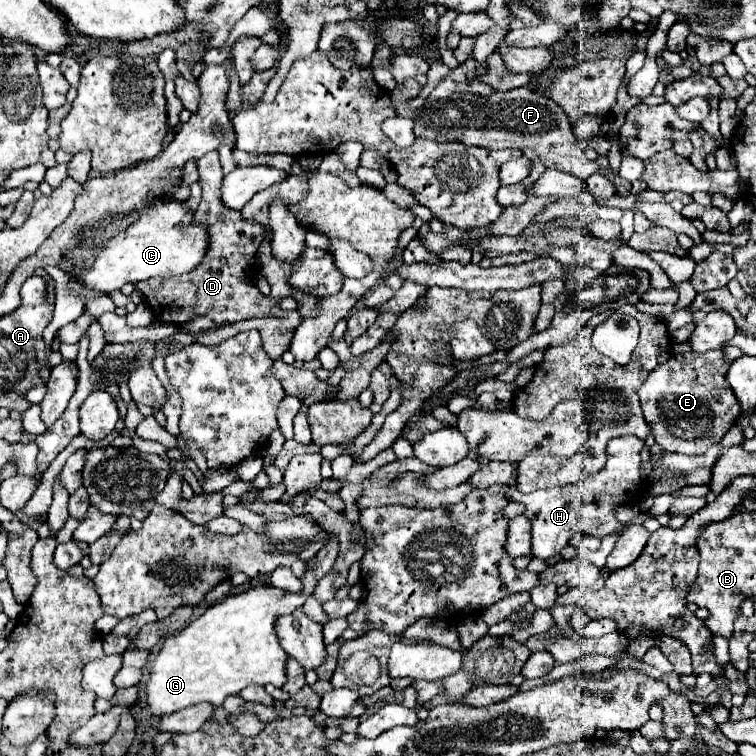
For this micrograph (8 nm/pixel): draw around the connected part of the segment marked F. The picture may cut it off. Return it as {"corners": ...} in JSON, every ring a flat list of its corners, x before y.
{"corners":[[517,88,509,92,495,90,489,96,455,92,449,98,437,100,425,108,415,118,415,136,429,138,437,142,461,142,465,146,481,146,487,150,517,148,527,158,541,158,547,168,569,172,581,180,587,180,591,174,605,174,621,196,627,196,629,182,621,180,613,170,599,170,593,160,587,160,581,146,575,144,575,134,565,112,543,94,537,94,529,88]]}

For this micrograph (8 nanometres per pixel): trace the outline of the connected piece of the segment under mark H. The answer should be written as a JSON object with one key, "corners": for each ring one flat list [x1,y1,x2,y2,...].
{"corners":[[619,436,615,438,609,446,607,446,607,464,605,468,593,476,593,478,585,478,577,484,563,484,563,486,553,486,553,488,545,488,545,490,537,490,537,492,529,492,523,494,519,492,515,486,505,486,505,496,509,502,519,502,525,506,525,516,533,526,533,546,531,546,531,554,543,560,549,560,553,556,559,556,561,550,569,544,569,538,577,532,585,532,597,538,605,538,613,532,617,532,621,528,621,522,615,518,613,510,619,504,637,504,643,498,643,478,641,478,641,456,639,452,643,450,645,442,639,440,637,436]]}

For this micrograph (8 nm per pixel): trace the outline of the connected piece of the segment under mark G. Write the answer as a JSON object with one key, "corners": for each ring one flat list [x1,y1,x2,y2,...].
{"corners":[[331,534,329,542,317,552,317,560,319,566,313,570,307,570,303,580,303,592,301,594,283,594,281,590,273,588,273,586,259,586,253,588,249,592,237,594,237,596,229,596,223,602,211,606,203,616,199,616,197,620,193,620,189,626,183,628,177,634,171,634,165,638,161,652,157,654,153,668,149,672,149,680,147,680,147,708,151,710,151,714,163,716,163,714,171,714,177,710,183,710,187,706,199,704,199,702,209,702,211,706,219,708,223,706,223,700,227,696,239,694,243,688,255,684,255,686,267,686,273,684,275,688,281,688,285,684,285,660,287,654,281,648,277,636,275,636,275,620,281,614,289,614,295,608,303,606,303,602,307,600,307,596,313,594,317,582,321,580,321,576,325,572,331,570,331,566,335,564,339,554,339,544,337,544,337,536]]}

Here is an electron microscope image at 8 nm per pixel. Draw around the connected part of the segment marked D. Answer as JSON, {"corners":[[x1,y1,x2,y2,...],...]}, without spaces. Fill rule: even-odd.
{"corners":[[209,152,197,160,199,184,203,190,201,204,193,216,193,224,205,226,209,236,209,248,197,268,181,276,169,278,151,278,145,282,137,282,135,290,139,290,147,304,153,308,153,322,169,322,169,324,187,324,195,316,209,316,217,324,233,324,239,320,255,318,255,316,281,316,283,310,277,308,275,300,263,296,253,280,245,280,245,270,255,268,255,254,265,238,265,228,253,220,241,220,239,212,229,210,221,204,219,186,223,180,223,170,219,164,219,154]]}

